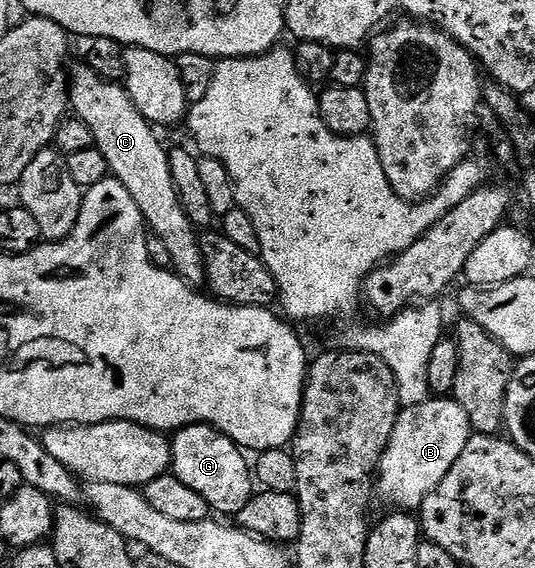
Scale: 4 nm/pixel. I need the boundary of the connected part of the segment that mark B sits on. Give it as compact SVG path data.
M429 397L421 405L403 407L389 437L389 445L379 458L374 494L378 498L380 495L391 509L411 513L422 508L425 497L429 497L429 493L441 485L445 473L453 469L472 434L471 422L454 398Z

